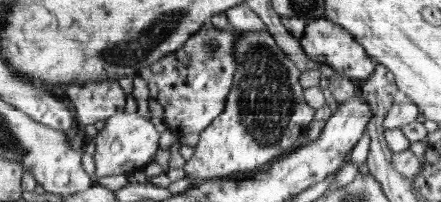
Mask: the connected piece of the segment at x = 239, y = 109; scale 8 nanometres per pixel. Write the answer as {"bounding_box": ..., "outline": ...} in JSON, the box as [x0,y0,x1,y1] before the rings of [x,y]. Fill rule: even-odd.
{"bounding_box":[183,31,315,184],"outline":[[[269,31],[237,32],[233,54],[237,62],[236,75],[233,77],[232,91],[228,93],[224,112],[200,134],[201,138],[194,147],[193,156],[183,167],[186,177],[194,184],[209,180],[242,179],[264,172],[265,167],[261,165],[276,163],[285,153],[295,150],[301,131],[305,131],[315,117],[315,108],[303,99],[303,89],[299,85],[299,68],[281,53],[280,46]]]}

